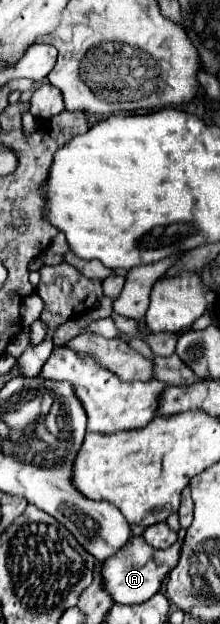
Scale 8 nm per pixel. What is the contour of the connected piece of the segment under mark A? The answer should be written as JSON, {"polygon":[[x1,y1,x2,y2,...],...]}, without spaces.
{"polygon":[[131,537,131,545,127,545,123,553,115,553,115,557,109,557,101,569,105,589,109,591,113,601,123,603,123,605,135,605,135,603,143,603,151,599,161,589,161,583,171,573,171,569,175,569,179,561,181,545,183,541,177,539,175,545,161,551,161,549,153,549,151,545,147,545,143,537]]}

